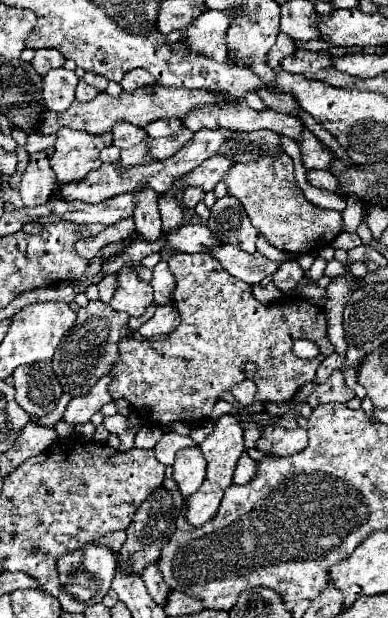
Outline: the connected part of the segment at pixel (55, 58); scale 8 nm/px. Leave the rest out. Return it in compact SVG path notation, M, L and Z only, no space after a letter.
M37 49L35 51L35 57L31 61L33 69L43 77L49 69L57 69L57 67L63 67L65 63L65 57L57 51L57 49Z

